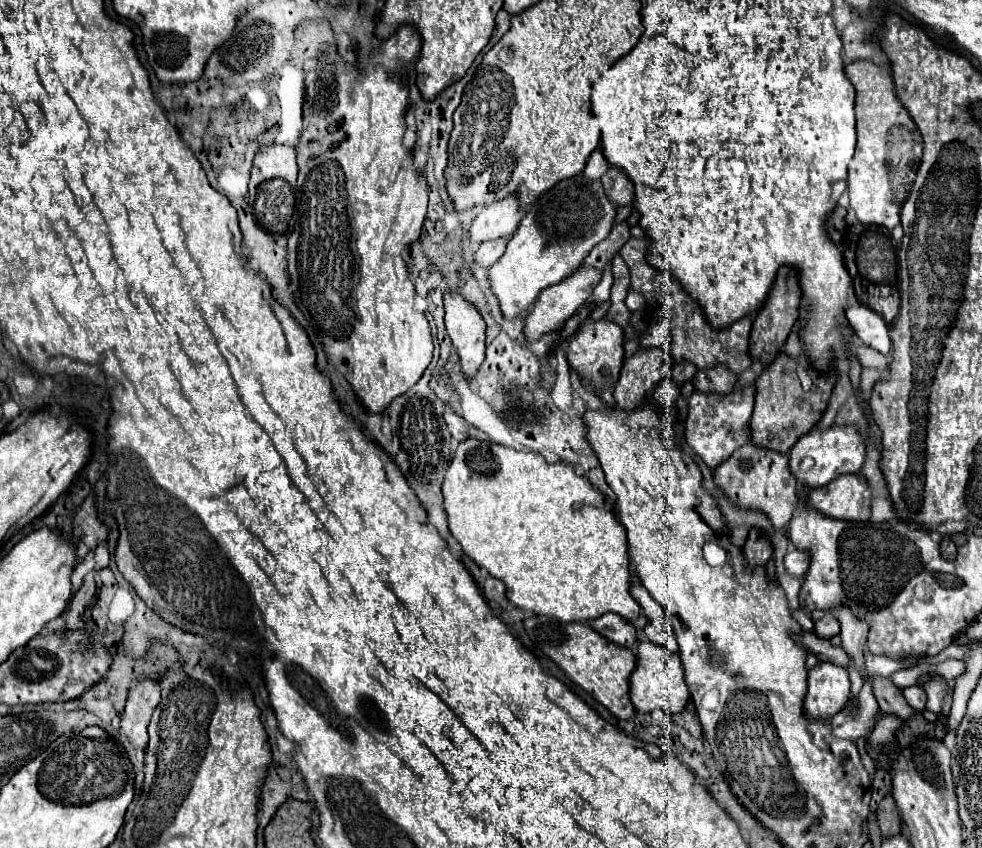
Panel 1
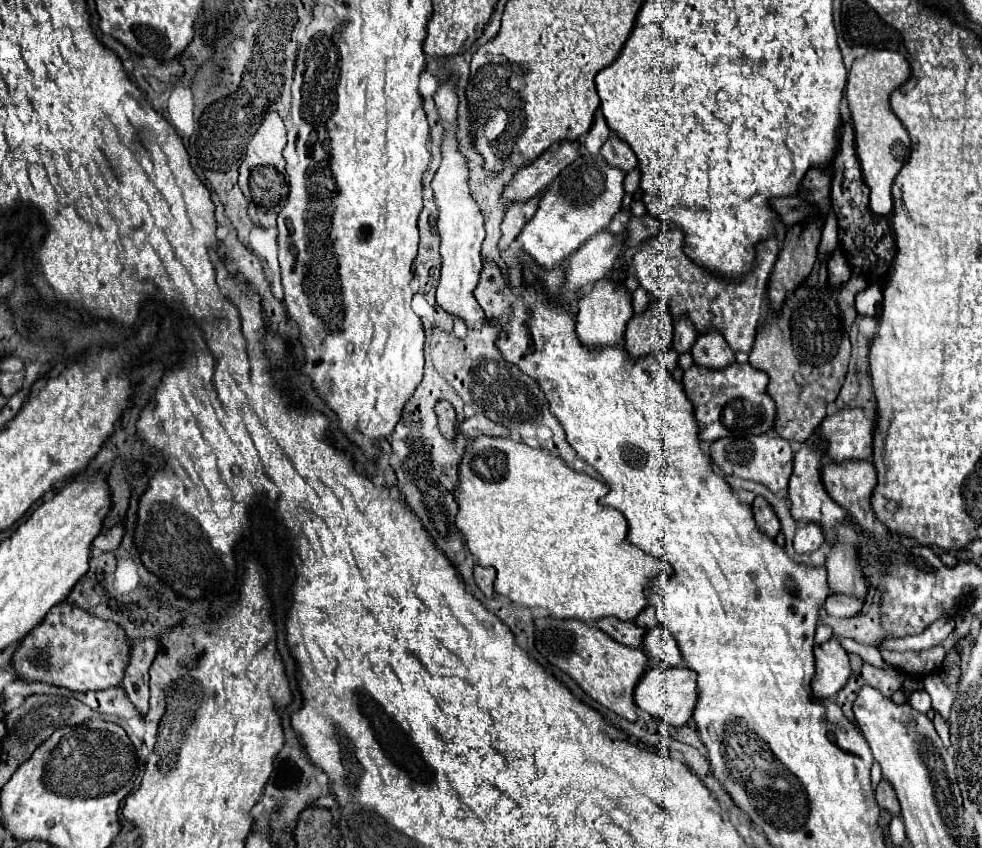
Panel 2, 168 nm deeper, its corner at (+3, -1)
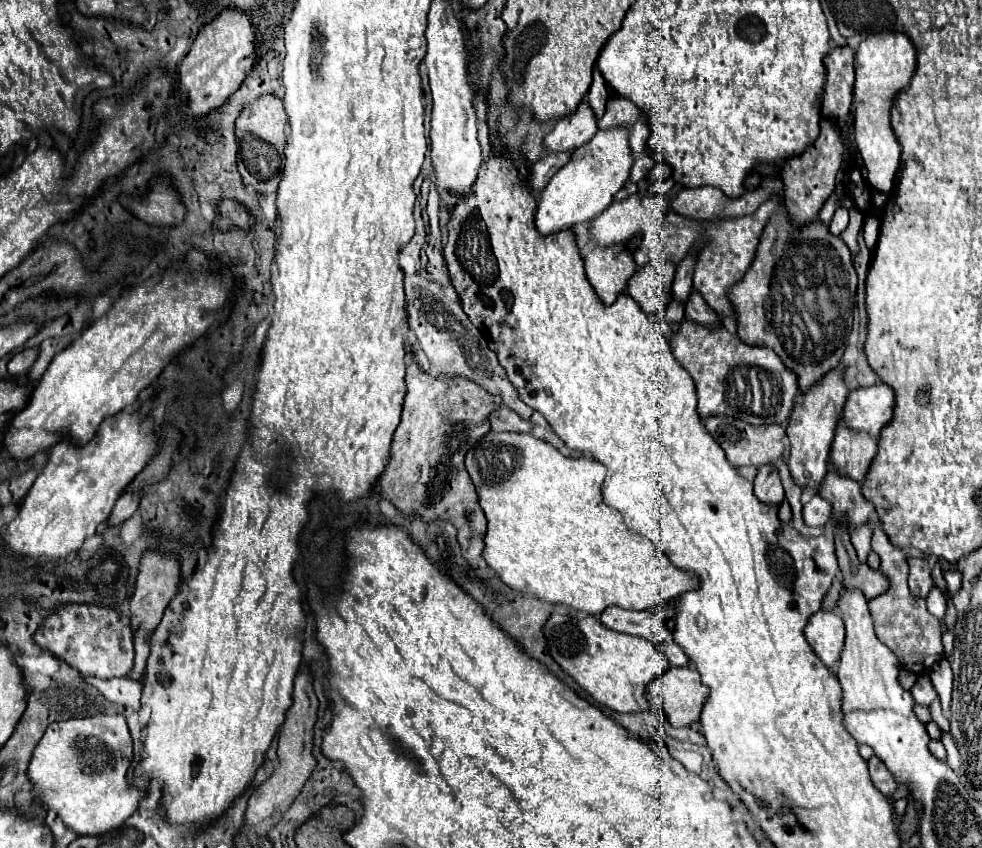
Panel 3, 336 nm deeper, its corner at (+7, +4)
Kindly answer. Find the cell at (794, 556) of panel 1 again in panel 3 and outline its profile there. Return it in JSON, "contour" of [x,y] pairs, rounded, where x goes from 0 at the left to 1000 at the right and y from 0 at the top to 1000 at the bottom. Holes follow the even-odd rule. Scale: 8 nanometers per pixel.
{"contour":[[[829,583],[823,594],[819,594],[819,616],[823,616],[823,620],[839,620],[845,608],[847,594],[833,583]]]}

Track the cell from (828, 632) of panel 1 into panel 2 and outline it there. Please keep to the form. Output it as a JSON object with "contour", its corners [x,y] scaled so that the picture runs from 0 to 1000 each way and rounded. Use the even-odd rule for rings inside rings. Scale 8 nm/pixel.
{"contour":[[[845,702],[839,709],[839,718],[843,725],[859,730],[859,728],[870,728],[878,718],[878,709],[872,704],[862,704],[862,702]]]}

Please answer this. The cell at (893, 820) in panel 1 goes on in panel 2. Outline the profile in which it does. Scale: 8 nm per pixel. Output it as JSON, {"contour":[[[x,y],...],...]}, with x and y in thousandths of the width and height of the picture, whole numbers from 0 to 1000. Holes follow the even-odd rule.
{"contour":[[[900,919],[892,928],[892,945],[898,956],[904,956],[906,961],[916,961],[916,949],[914,949],[912,935],[908,933],[908,928]]]}

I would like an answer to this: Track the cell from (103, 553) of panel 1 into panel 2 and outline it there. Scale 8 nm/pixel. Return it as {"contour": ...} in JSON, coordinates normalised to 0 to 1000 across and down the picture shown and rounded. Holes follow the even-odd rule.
{"contour":[[[116,619],[114,624],[104,626],[104,629],[98,633],[96,640],[94,640],[94,645],[98,645],[100,650],[118,650],[120,643],[122,643],[124,629],[126,629],[126,621],[124,621],[124,619]]]}

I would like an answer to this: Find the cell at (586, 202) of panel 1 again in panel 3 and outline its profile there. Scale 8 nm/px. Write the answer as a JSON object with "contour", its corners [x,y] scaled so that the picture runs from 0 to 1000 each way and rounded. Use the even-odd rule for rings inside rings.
{"contour":[[[623,149],[623,153],[621,151],[609,153],[601,167],[585,177],[580,191],[572,196],[562,208],[560,217],[550,226],[548,248],[544,255],[550,276],[562,276],[566,271],[582,269],[591,262],[603,259],[623,241],[625,229],[642,210],[642,198],[646,193],[640,160],[642,160],[640,149]]]}

